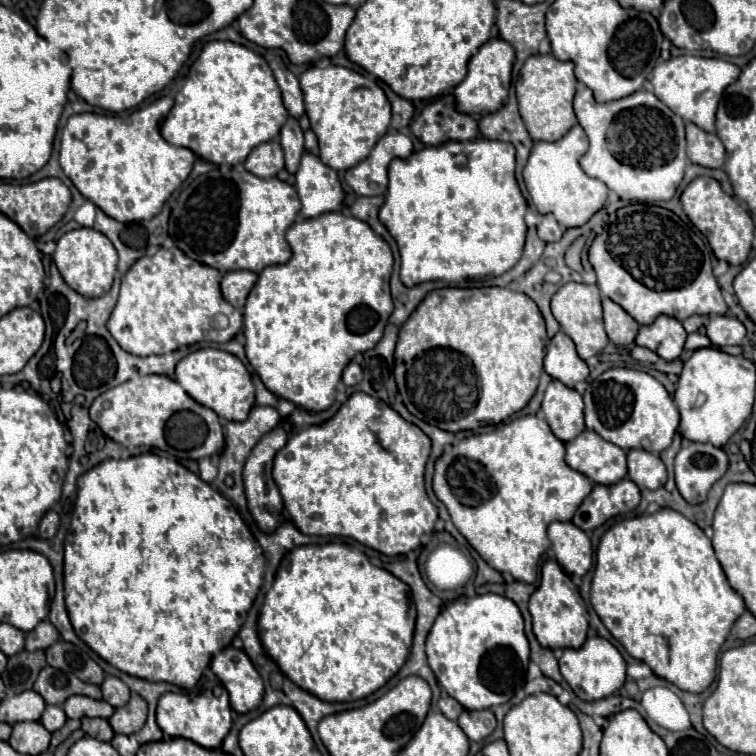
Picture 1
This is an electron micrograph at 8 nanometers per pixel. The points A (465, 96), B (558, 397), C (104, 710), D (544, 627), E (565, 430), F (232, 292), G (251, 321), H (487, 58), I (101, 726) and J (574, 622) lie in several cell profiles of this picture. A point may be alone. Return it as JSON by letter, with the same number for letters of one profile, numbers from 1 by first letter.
{"A":1,"B":2,"C":3,"D":4,"E":2,"F":5,"G":6,"H":1,"I":7,"J":4}

